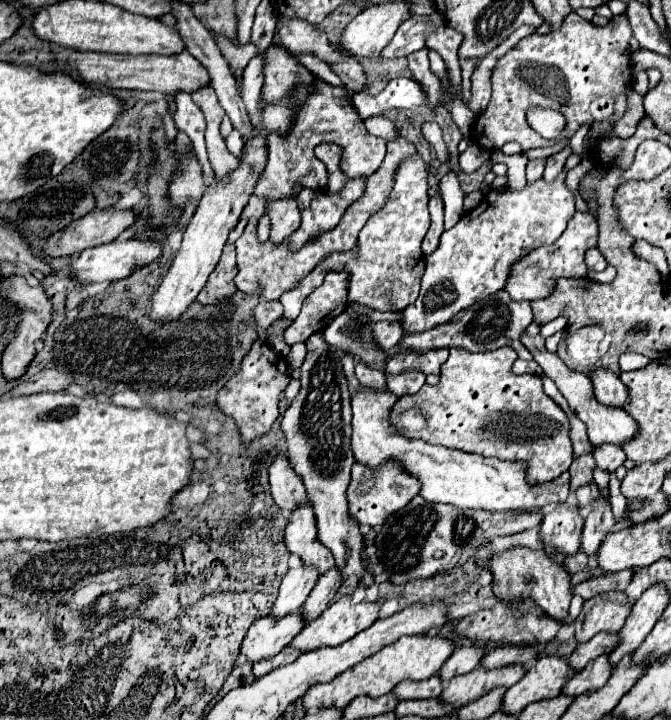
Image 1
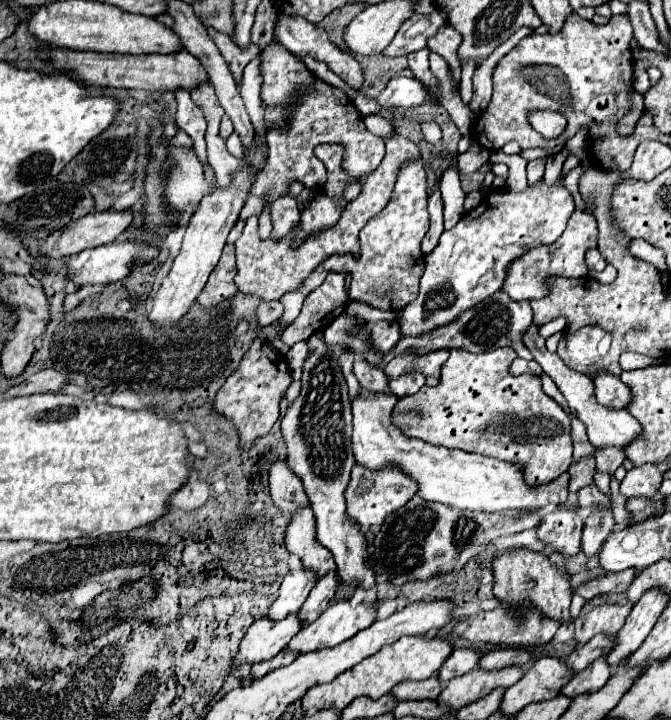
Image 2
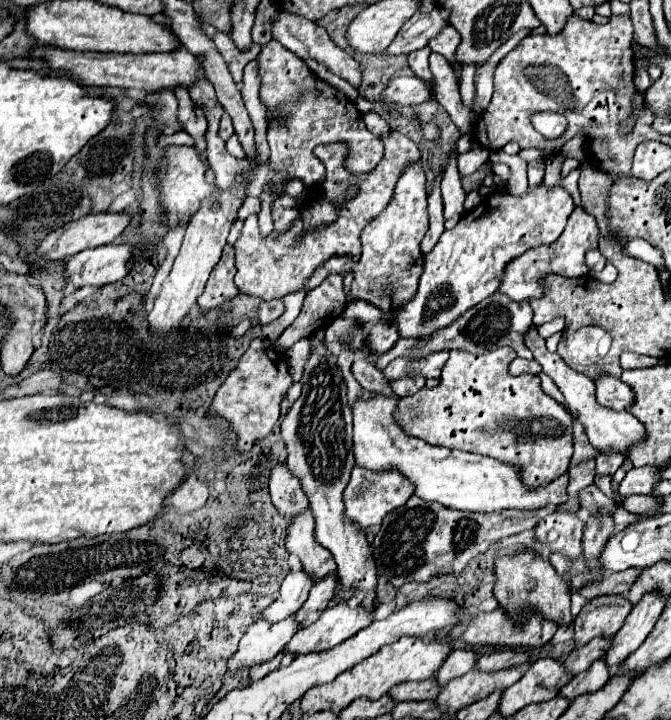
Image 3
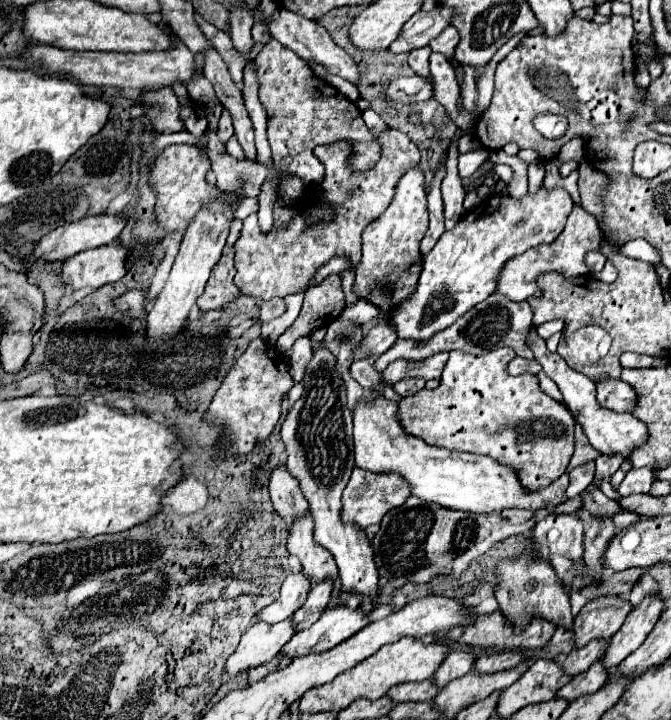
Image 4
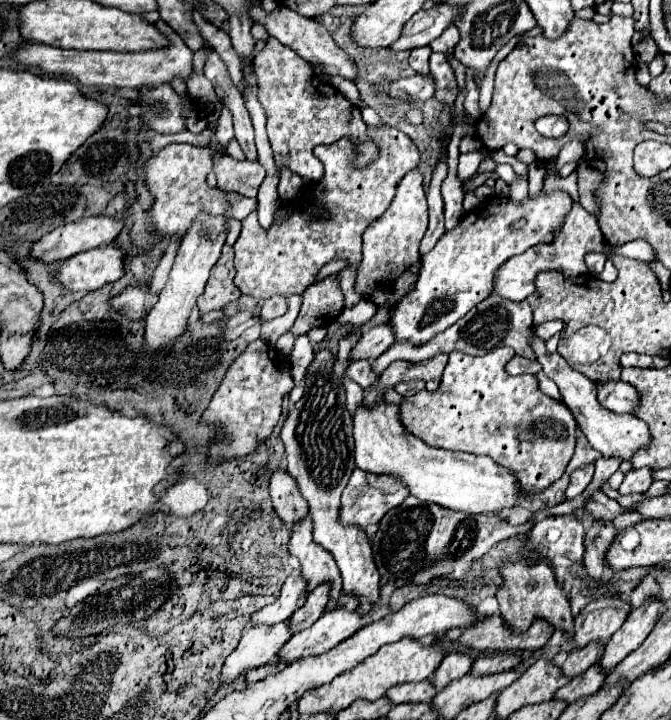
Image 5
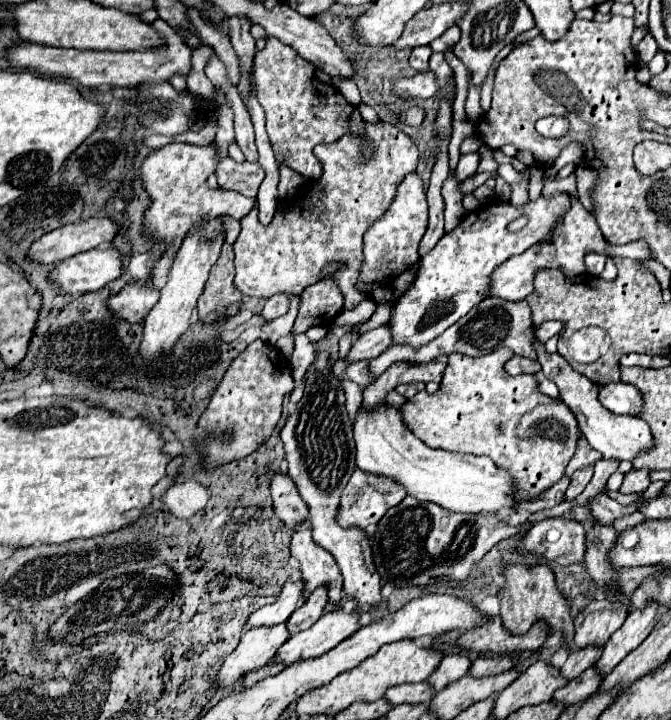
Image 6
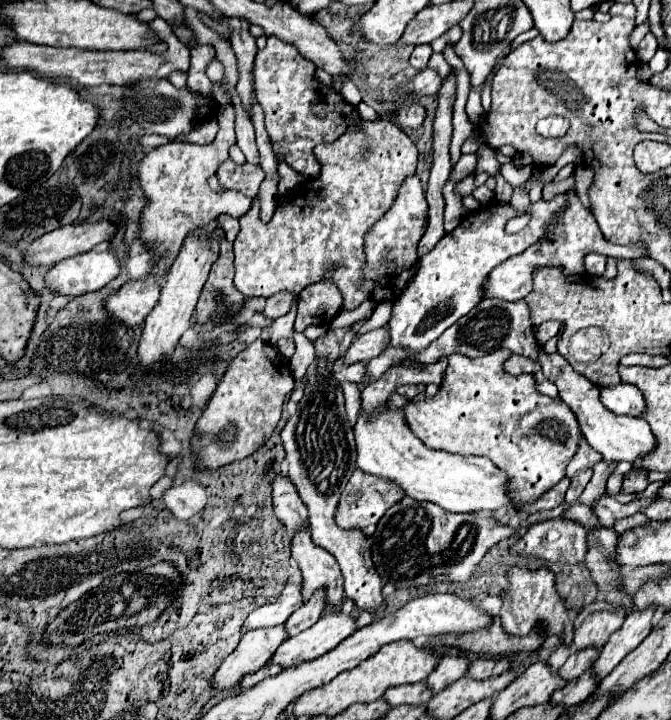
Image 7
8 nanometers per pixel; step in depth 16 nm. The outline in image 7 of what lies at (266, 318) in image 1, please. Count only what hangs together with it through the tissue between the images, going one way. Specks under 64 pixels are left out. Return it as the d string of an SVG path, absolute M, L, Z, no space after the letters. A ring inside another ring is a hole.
M280 292L280 294L272 296L272 298L268 298L262 314L264 314L266 318L284 316L284 314L288 312L288 304L292 304L292 296L294 296L294 294L290 294L290 292Z

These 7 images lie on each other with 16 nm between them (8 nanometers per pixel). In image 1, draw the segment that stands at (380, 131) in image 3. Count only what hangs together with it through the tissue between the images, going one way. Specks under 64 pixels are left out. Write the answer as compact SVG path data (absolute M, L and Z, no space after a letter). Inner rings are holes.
M378 116L378 118L372 118L372 120L366 120L364 124L366 124L366 130L368 130L370 134L378 136L378 138L394 140L394 138L400 134L398 126L396 126L392 120L384 118L384 116Z

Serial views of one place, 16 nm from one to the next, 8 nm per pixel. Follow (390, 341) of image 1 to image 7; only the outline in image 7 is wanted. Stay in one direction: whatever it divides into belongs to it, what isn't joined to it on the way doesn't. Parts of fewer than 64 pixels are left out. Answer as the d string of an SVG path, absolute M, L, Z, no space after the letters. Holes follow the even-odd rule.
M376 328L370 330L366 334L362 334L360 338L356 338L356 342L350 346L350 350L346 352L346 356L338 358L338 362L342 364L354 364L354 362L368 362L374 356L378 356L380 352L384 352L384 348L388 348L390 344L390 334L388 328Z

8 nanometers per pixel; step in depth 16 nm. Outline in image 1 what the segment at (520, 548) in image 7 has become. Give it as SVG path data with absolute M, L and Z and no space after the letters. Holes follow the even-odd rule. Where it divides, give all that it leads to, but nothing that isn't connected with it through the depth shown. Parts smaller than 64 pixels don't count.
M560 502L542 522L540 538L550 548L564 548L564 554L574 554L580 548L584 518L576 504Z

